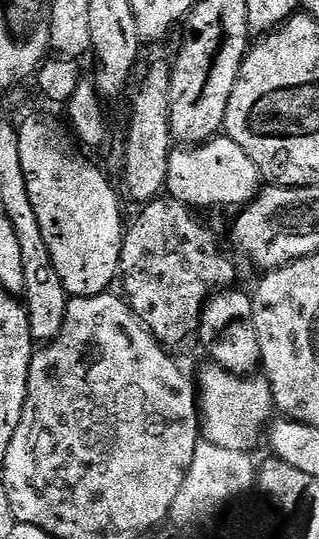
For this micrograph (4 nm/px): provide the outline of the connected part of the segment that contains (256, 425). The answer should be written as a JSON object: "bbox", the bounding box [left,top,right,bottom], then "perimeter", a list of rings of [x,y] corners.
{"bbox":[197,364,277,451],"perimeter":[[[208,364],[197,376],[197,404],[202,436],[209,443],[232,451],[255,451],[277,413],[271,384],[263,375],[230,373],[219,364]]]}

